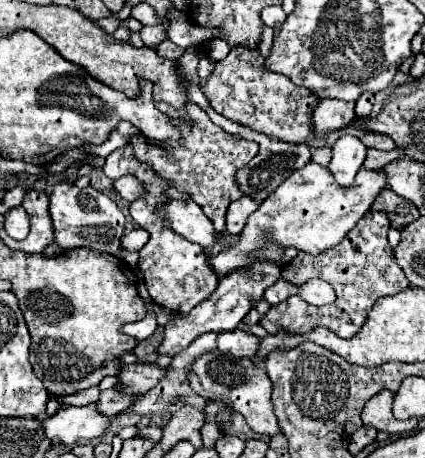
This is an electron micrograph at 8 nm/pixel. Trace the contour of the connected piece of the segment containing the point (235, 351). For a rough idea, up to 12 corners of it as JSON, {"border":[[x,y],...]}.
{"border":[[234,329],[218,335],[218,351],[254,357],[260,339]]}

